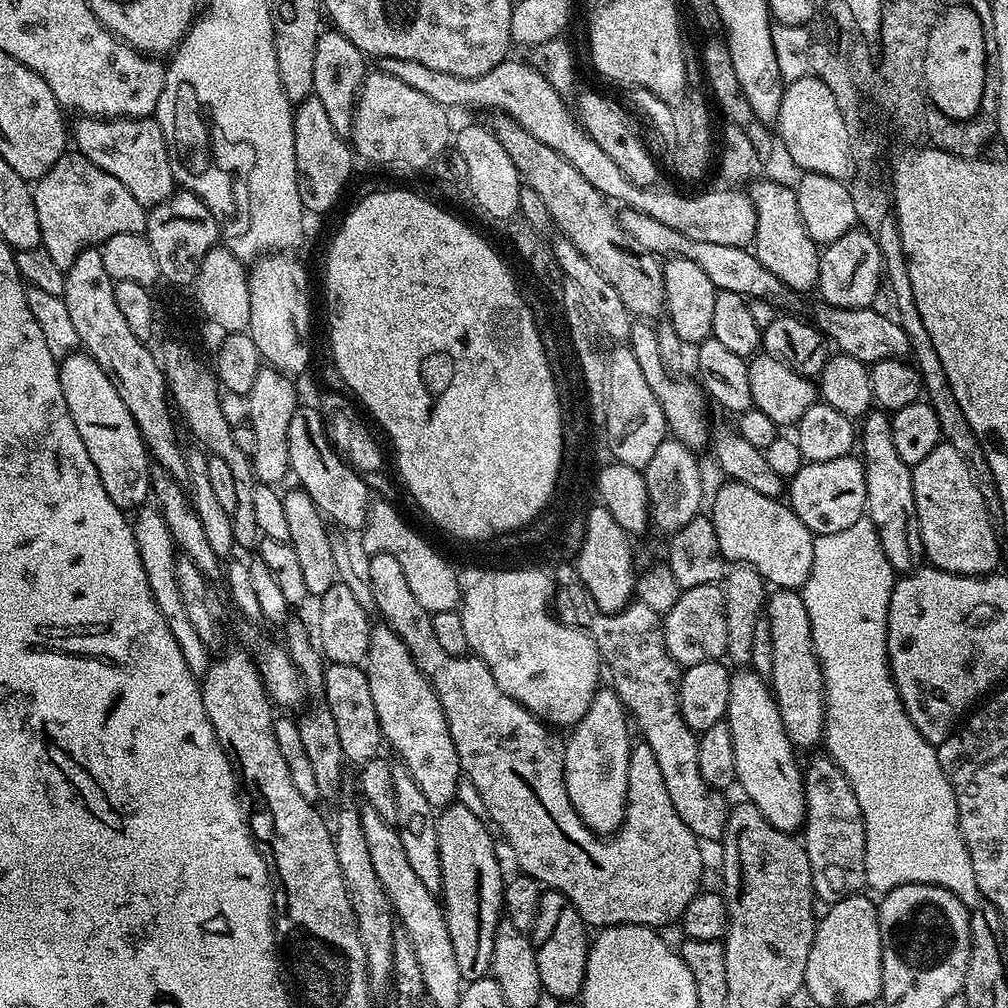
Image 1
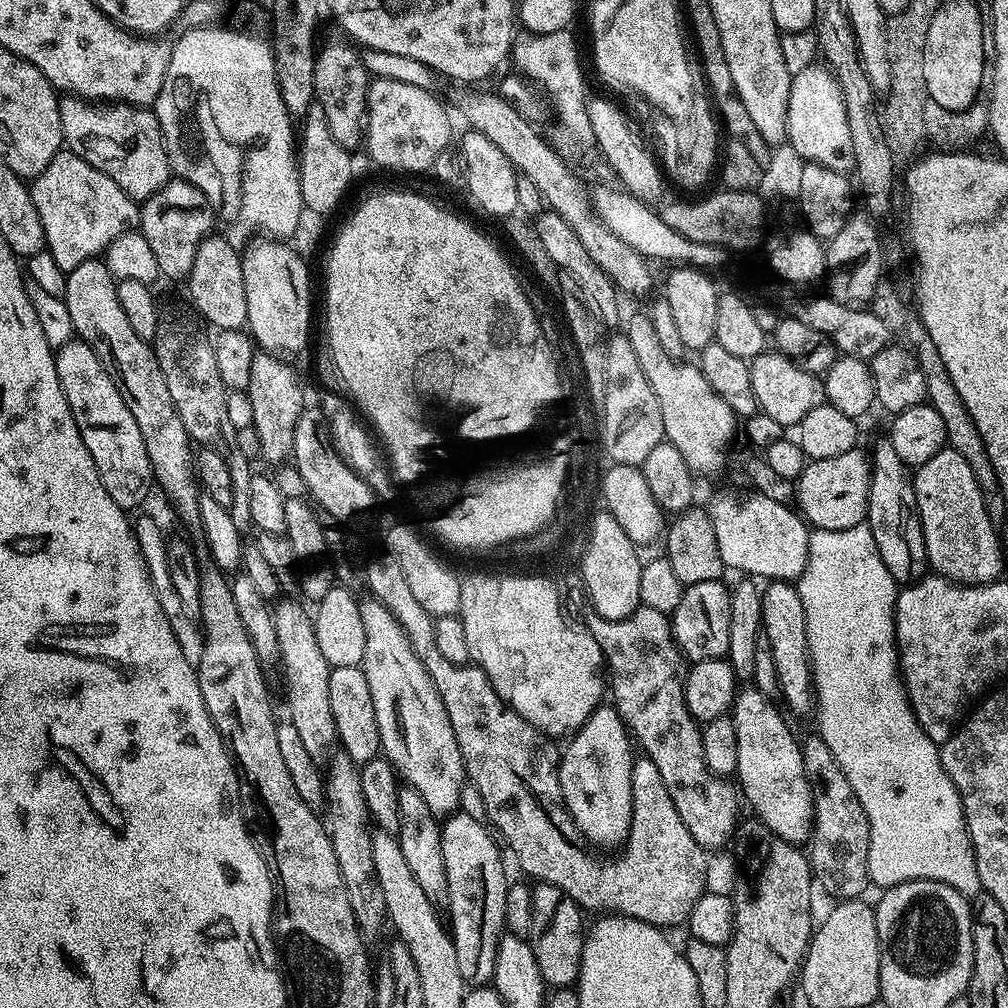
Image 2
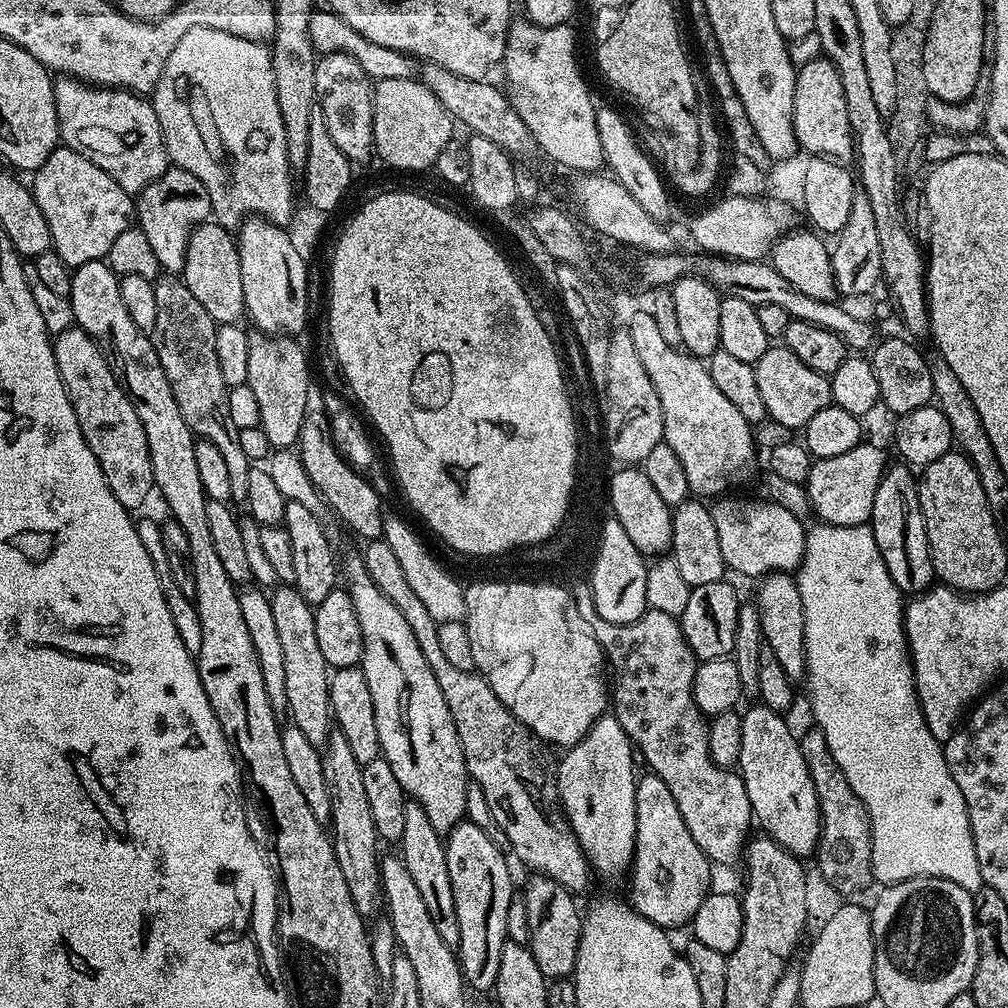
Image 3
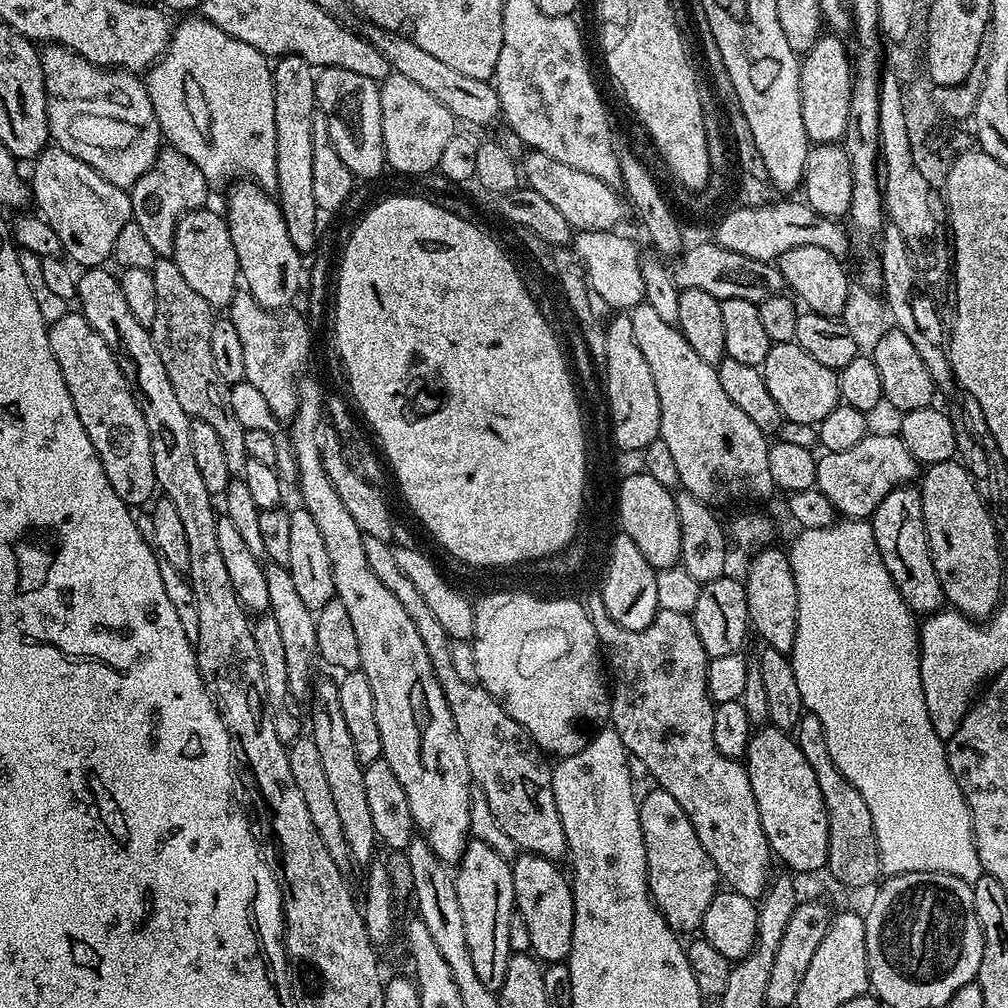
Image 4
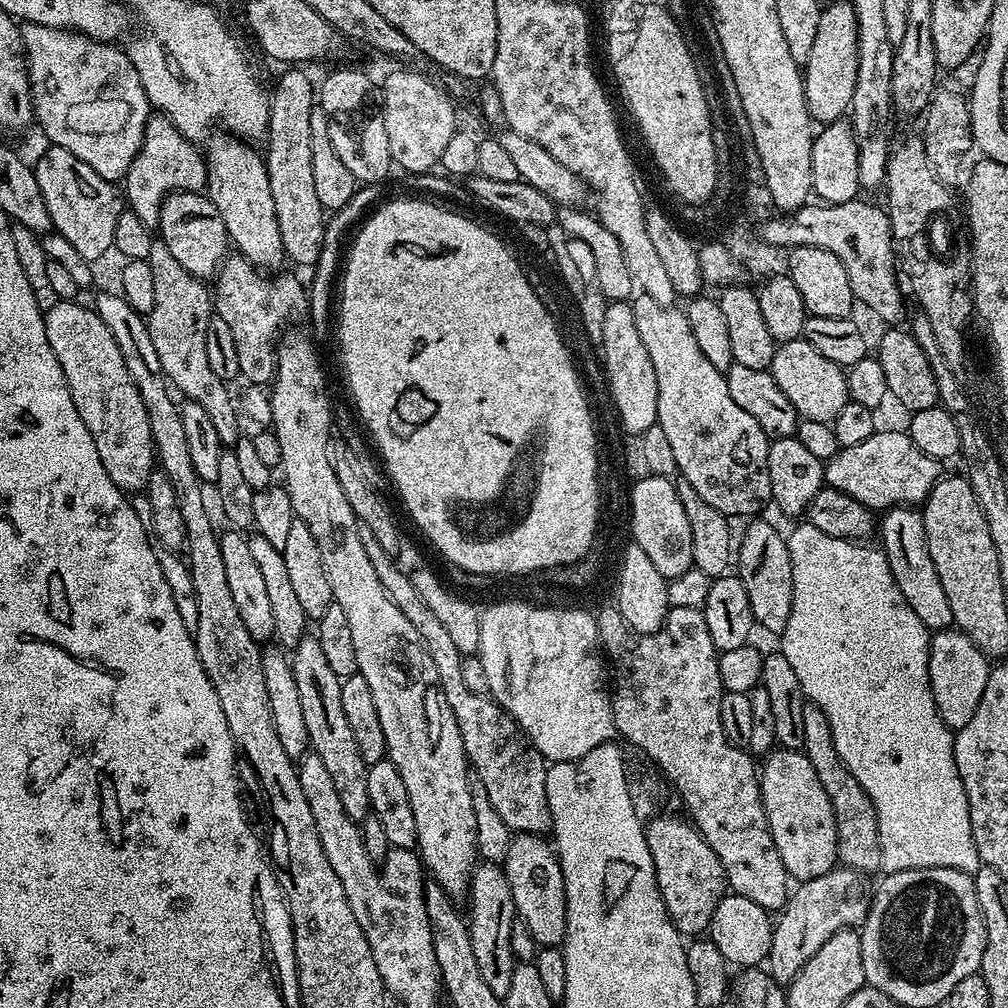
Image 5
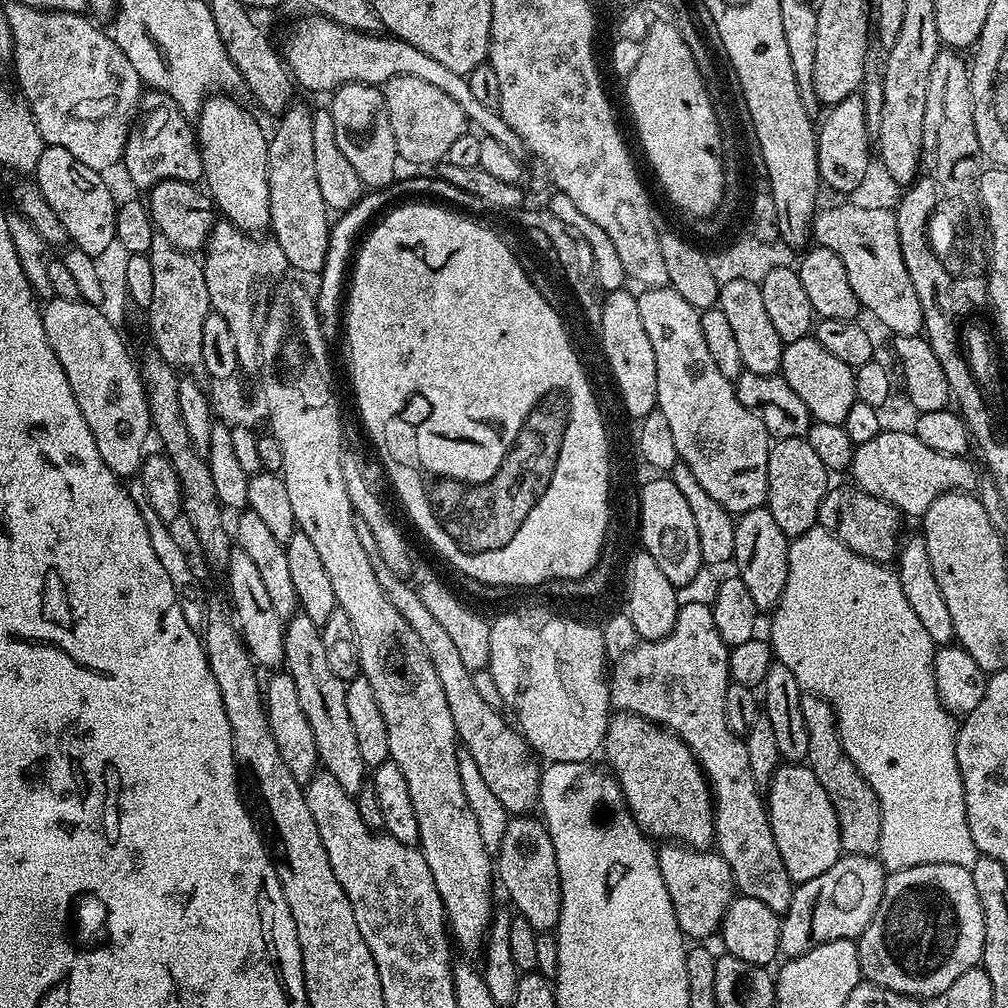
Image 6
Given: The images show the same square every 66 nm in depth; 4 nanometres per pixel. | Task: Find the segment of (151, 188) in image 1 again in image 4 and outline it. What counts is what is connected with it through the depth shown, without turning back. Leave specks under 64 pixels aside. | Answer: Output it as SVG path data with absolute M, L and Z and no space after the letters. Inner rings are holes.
M48 44L45 49L40 52L40 61L44 89L48 95L48 135L55 147L89 164L116 188L131 190L134 182L138 182L138 178L150 170L156 155L162 150L162 133L145 81L126 68L101 68L99 64L90 63L61 44Z

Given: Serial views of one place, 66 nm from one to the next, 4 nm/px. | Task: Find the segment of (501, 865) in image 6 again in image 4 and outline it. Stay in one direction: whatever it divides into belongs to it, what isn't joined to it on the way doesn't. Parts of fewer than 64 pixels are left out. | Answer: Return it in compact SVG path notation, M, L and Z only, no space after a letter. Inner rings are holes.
M521 851L516 859L511 861L512 877L514 878L514 898L516 912L526 922L526 930L530 930L530 952L545 965L567 961L570 952L570 942L574 938L574 898L569 877L560 873L561 865L555 860L547 860L533 852Z

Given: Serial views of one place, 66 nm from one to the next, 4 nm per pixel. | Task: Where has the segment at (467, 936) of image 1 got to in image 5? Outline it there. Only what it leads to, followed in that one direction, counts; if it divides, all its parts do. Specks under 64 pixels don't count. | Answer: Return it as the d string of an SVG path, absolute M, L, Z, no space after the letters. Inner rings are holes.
M480 862L476 865L476 871L472 878L472 887L470 889L470 901L472 900L472 916L467 917L468 933L470 942L474 942L474 958L478 961L478 970L482 974L486 986L494 990L494 994L501 998L510 990L510 981L518 963L510 950L510 926L518 919L514 898L510 894L510 882L506 882L506 874L503 867L498 864Z

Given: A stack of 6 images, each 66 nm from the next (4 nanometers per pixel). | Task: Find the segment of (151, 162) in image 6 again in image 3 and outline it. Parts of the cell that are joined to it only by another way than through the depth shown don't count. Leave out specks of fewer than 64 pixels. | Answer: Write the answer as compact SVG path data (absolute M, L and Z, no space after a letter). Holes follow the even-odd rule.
M169 166L159 178L150 182L150 186L143 188L134 200L135 223L142 230L142 234L146 234L150 247L154 249L154 255L158 257L161 269L168 274L183 273L184 259L192 231L199 224L205 223L211 216L212 203L210 202L210 194L206 194L206 186L202 186L202 182L198 182L198 178L194 178L194 174L175 166Z

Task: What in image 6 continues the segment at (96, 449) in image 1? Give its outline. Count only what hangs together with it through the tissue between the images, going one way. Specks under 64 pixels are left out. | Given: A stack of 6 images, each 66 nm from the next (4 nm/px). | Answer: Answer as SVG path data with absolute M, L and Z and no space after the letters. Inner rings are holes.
M52 298L42 308L44 329L54 354L58 354L58 362L62 362L62 370L66 370L66 378L70 382L70 390L74 390L74 398L82 410L82 418L86 418L86 426L90 426L94 442L98 442L98 454L102 454L102 462L106 462L106 466L110 466L112 473L118 477L135 477L146 455L144 443L148 436L150 440L152 419L148 413L148 393L144 390L144 379L140 376L137 361L132 361L119 330L100 311L97 305L86 304L81 299Z

